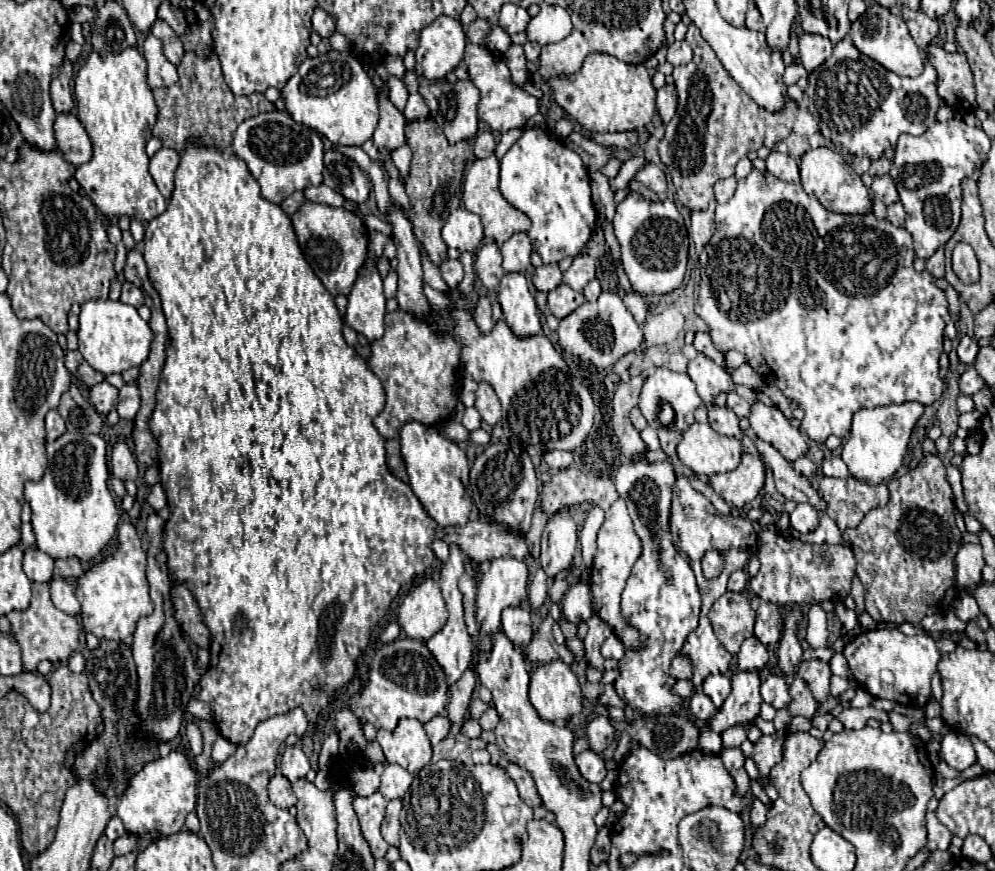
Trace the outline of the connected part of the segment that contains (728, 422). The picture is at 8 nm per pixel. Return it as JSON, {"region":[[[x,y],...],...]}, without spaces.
{"region":[[[711,404],[711,406],[707,406],[707,416],[709,416],[709,424],[711,424],[713,430],[717,430],[719,434],[735,436],[735,438],[741,438],[741,436],[743,436],[741,428],[739,428],[739,418],[737,418],[735,412],[729,410],[727,406]]]}

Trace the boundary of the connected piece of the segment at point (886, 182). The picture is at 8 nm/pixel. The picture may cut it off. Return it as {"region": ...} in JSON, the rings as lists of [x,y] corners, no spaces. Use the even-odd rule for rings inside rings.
{"region":[[[879,176],[873,180],[873,186],[871,186],[871,194],[875,198],[879,198],[885,206],[893,204],[899,200],[899,194],[897,194],[897,188],[891,180],[891,176]]]}

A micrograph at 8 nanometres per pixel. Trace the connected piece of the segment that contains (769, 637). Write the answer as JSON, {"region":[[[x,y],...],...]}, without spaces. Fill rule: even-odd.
{"region":[[[757,596],[751,598],[751,608],[757,614],[755,620],[755,636],[765,644],[773,646],[781,638],[781,608],[777,604],[765,602]]]}

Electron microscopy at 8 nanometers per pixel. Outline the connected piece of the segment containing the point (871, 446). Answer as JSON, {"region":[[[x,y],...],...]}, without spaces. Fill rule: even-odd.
{"region":[[[919,402],[859,410],[853,416],[851,434],[849,434],[849,440],[843,444],[843,454],[841,454],[851,476],[867,484],[881,484],[883,480],[891,478],[901,468],[903,456],[907,452],[907,444],[911,438],[911,430],[921,414],[923,414],[923,406]]]}

